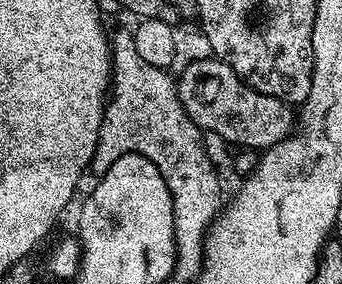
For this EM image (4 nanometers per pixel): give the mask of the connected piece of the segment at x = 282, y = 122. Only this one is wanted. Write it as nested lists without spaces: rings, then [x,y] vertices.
[[[212,56],[191,62],[176,83],[183,111],[187,111],[190,119],[206,134],[214,133],[242,150],[270,149],[294,132],[294,110],[290,106],[271,95],[258,93],[232,67]]]

